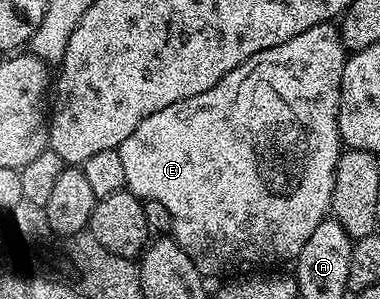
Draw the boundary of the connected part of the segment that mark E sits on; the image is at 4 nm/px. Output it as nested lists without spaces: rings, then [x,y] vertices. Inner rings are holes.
[[[332,22],[311,25],[299,37],[291,37],[291,41],[283,41],[283,45],[271,45],[271,49],[263,49],[243,65],[231,69],[223,78],[211,85],[207,93],[195,93],[195,97],[187,97],[183,101],[175,101],[175,105],[167,105],[167,109],[159,109],[159,113],[151,113],[147,121],[127,137],[117,148],[119,158],[123,160],[123,177],[125,186],[136,199],[142,201],[150,199],[159,201],[171,212],[173,229],[171,235],[187,253],[187,257],[194,262],[195,269],[201,276],[225,275],[237,273],[240,267],[245,269],[269,269],[272,263],[285,263],[296,260],[299,249],[311,233],[315,233],[317,226],[327,218],[333,206],[333,190],[337,176],[337,162],[341,159],[343,144],[339,133],[339,93],[341,92],[341,78],[347,52],[341,44],[340,30]]]

